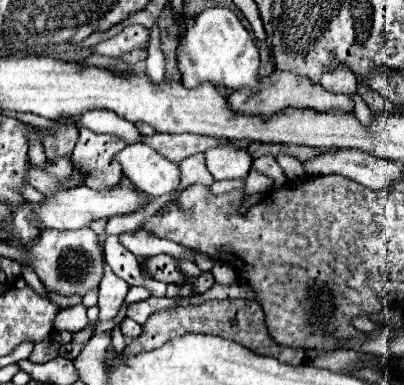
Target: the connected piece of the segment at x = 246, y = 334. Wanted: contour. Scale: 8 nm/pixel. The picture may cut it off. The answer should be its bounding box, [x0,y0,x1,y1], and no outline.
[125,300,305,366]

